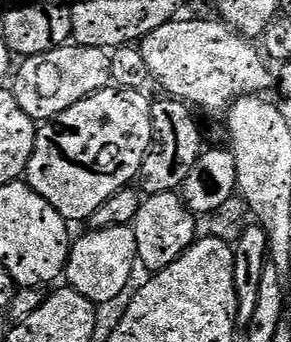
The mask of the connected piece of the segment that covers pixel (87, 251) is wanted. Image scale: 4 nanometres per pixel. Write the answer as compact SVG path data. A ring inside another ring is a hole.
M132 226L108 227L98 231L89 229L86 232L78 243L76 240L72 244L67 268L68 286L74 287L76 291L92 299L94 304L112 304L115 297L124 295L130 290L134 282L133 270L139 267L135 233Z

